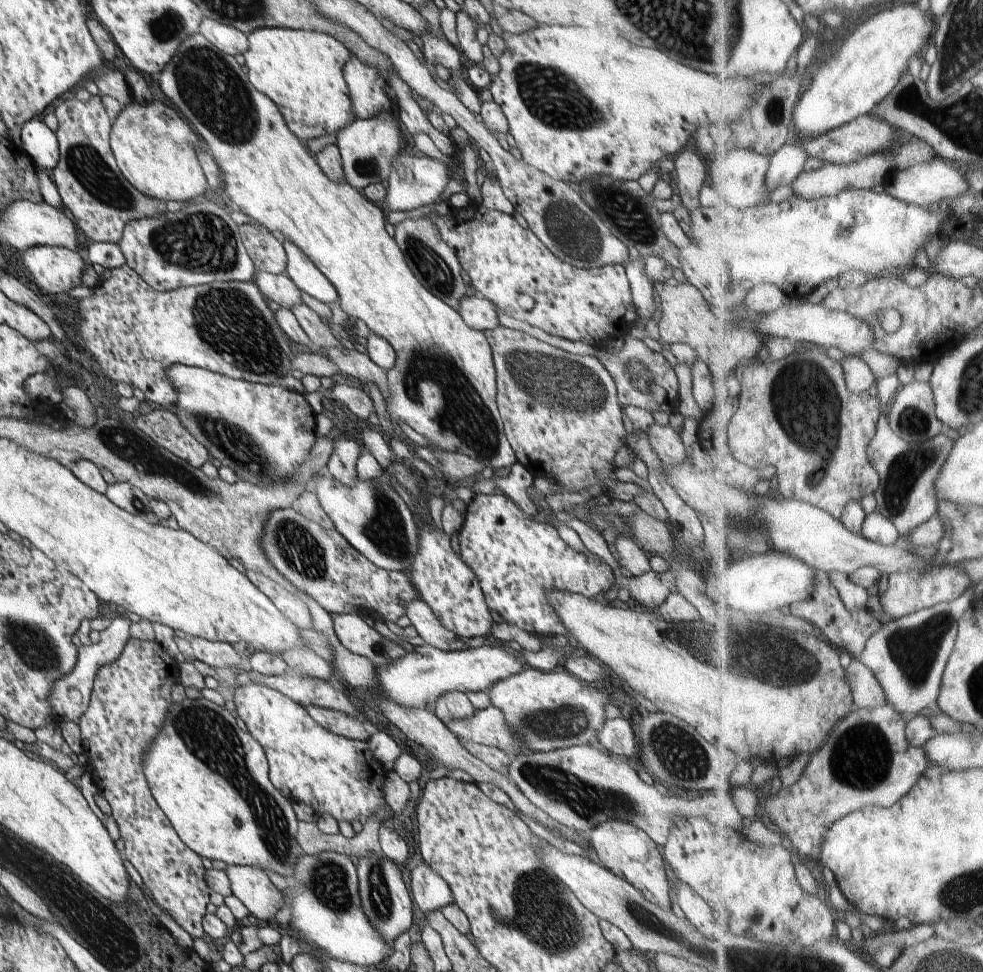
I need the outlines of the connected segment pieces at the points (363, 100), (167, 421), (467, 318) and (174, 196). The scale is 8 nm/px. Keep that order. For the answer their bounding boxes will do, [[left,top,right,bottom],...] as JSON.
[[343,53,391,119],[133,409,211,469],[458,293,500,332],[109,100,207,203]]

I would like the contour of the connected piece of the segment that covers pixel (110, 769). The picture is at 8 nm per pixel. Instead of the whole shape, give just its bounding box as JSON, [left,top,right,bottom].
[78,637,210,939]

